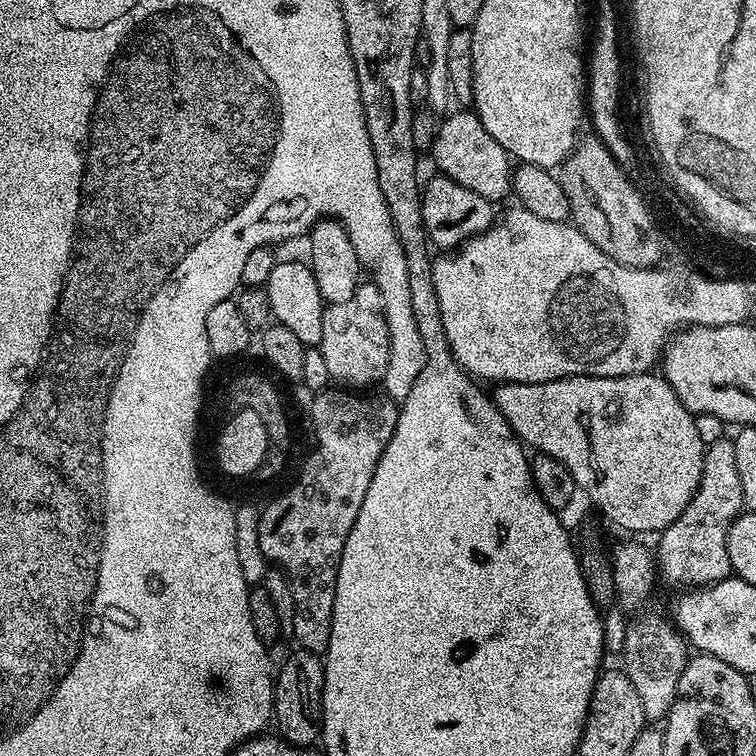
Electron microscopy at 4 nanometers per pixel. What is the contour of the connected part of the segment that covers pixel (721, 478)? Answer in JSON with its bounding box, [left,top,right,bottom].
[654,438,743,586]

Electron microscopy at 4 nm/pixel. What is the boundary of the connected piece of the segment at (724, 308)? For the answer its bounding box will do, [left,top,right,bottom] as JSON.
[432,206,752,384]

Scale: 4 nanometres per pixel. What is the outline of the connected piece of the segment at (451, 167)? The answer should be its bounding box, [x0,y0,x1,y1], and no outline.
[430,111,513,202]

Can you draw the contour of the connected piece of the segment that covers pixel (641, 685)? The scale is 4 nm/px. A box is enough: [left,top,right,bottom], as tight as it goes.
[622,616,690,721]

